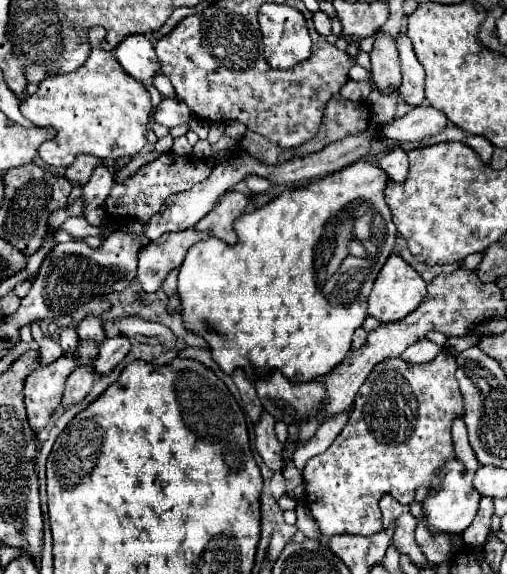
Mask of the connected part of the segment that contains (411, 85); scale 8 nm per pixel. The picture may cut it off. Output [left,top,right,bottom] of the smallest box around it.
[396,33,424,105]

